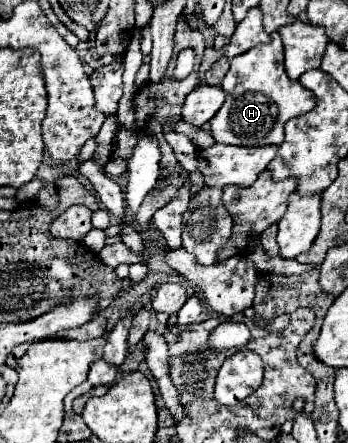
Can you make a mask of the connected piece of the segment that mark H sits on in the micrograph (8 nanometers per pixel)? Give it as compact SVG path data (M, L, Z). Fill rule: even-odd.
M277 32L271 42L257 46L243 54L245 70L229 70L223 82L227 102L211 118L211 136L219 144L233 146L279 146L283 142L283 126L287 120L297 118L315 108L317 98L297 80L289 80L283 66L283 42Z

